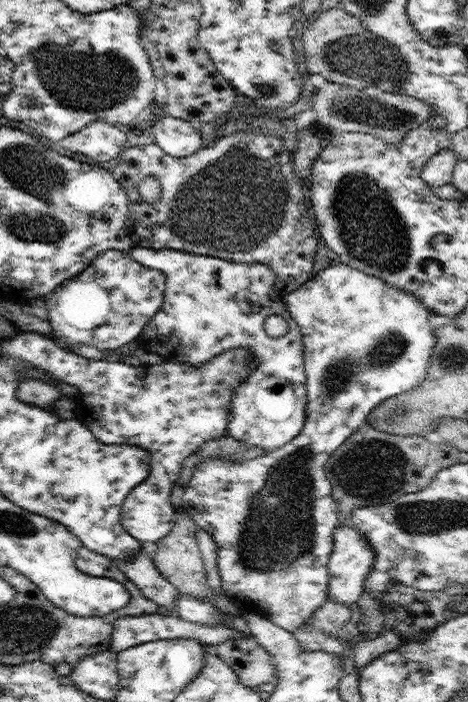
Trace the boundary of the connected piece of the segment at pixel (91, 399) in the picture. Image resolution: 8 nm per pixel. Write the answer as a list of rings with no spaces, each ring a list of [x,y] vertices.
[[[33,331],[21,332],[11,336],[10,342],[2,344],[2,354],[20,359],[32,367],[50,373],[57,381],[75,386],[79,392],[73,398],[75,402],[74,418],[87,426],[94,436],[104,444],[129,444],[139,446],[150,453],[149,475],[128,493],[121,510],[122,526],[136,540],[158,542],[173,527],[173,520],[179,509],[172,506],[170,491],[177,484],[179,472],[184,460],[205,442],[213,438],[222,438],[227,434],[227,421],[231,416],[231,402],[235,390],[241,386],[256,364],[255,354],[248,349],[232,349],[223,352],[206,362],[202,368],[189,364],[163,362],[146,366],[134,361],[99,359],[93,361],[68,349],[57,346],[52,337]]]

